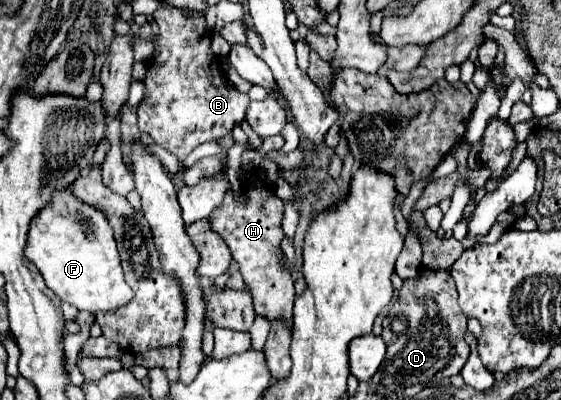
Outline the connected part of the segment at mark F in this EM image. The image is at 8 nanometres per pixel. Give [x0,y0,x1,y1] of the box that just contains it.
[25,190,133,314]

